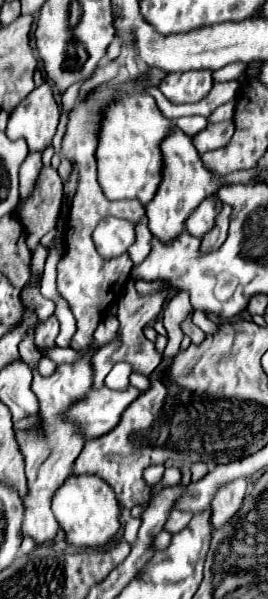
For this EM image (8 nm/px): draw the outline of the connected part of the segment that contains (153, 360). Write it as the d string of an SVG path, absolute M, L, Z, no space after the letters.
M129 280L125 284L125 294L119 298L119 304L117 304L117 314L119 314L119 322L121 322L121 328L119 328L119 336L109 342L107 346L103 346L95 356L93 356L93 368L95 368L95 388L101 388L103 384L103 378L109 374L109 370L117 364L117 362L129 362L133 366L135 372L143 372L143 374L151 374L163 360L163 356L155 350L155 344L151 340L145 338L143 334L143 328L155 320L159 316L159 312L163 310L163 304L167 300L167 296L171 294L173 286L169 282L165 282L165 290L161 292L155 292L151 296L139 296L139 292L135 290L135 282Z

